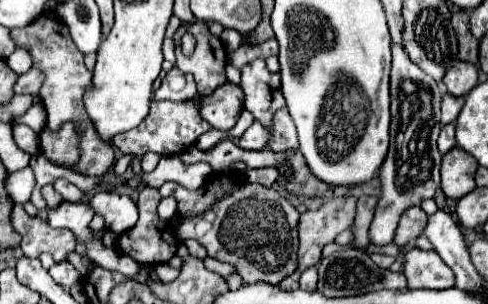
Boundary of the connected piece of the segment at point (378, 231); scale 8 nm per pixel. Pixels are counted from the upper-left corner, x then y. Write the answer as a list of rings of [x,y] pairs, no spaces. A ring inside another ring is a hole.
[[[391,45],[391,51],[391,145],[381,165],[383,197],[379,199],[373,223],[369,227],[369,239],[373,245],[393,243],[401,213],[411,205],[433,199],[441,183],[441,153],[437,149],[437,137],[441,129],[441,91],[437,83],[409,59],[401,45]]]

